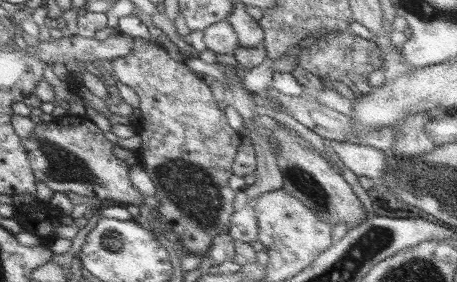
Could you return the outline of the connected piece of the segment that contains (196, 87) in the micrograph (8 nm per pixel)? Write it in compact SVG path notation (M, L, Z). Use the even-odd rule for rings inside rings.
M134 37L132 49L128 55L112 59L112 75L138 95L138 135L142 139L138 149L138 165L148 173L156 185L158 213L170 225L172 235L178 239L178 247L184 253L204 257L210 249L212 239L218 233L228 233L234 193L228 189L228 177L232 175L232 161L240 145L240 135L226 125L224 111L218 109L218 101L212 95L212 89L198 79L186 65L170 59L166 55L168 47L160 47L154 41Z

